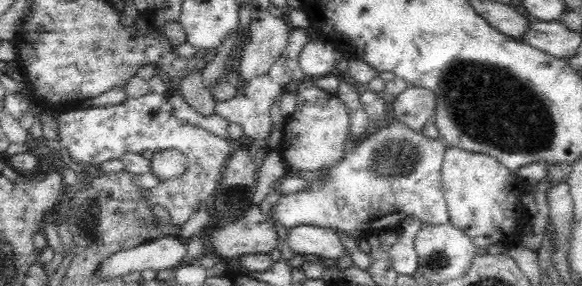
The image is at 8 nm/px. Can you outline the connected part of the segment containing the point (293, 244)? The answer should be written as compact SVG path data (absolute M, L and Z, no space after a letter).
M299 226L283 232L285 242L297 255L317 255L335 261L345 258L345 246L330 230Z

